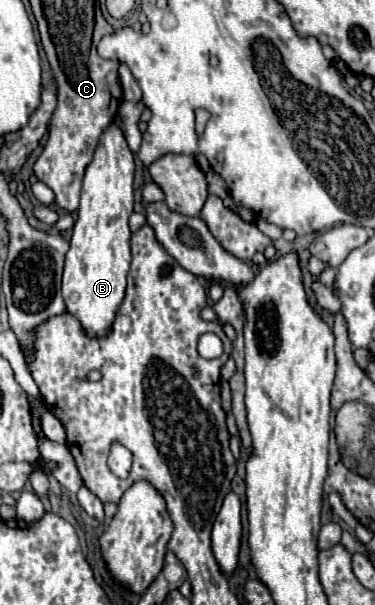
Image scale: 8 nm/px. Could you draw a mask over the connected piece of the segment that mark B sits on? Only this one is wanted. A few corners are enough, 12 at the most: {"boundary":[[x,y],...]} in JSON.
{"boundary":[[119,126],[85,170],[67,312],[109,334],[131,264],[133,152]]}

